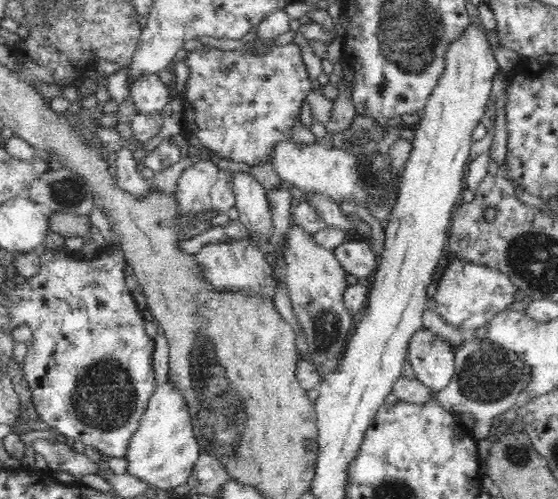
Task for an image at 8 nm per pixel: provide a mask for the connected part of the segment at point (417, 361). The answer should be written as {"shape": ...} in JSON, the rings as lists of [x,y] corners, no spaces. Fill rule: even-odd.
{"shape":[[[423,328],[415,332],[410,340],[407,358],[411,361],[416,379],[440,392],[452,379],[454,353],[449,341]]]}

